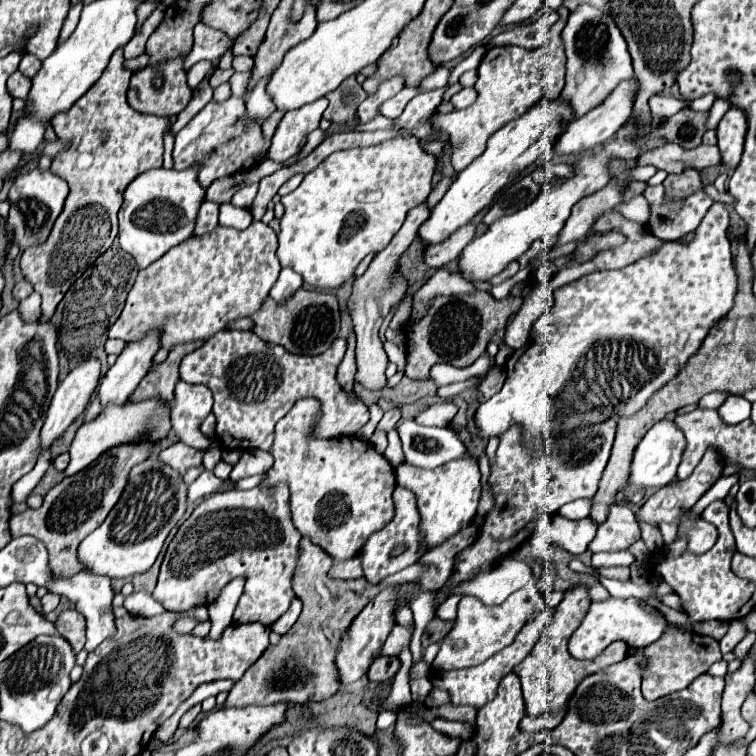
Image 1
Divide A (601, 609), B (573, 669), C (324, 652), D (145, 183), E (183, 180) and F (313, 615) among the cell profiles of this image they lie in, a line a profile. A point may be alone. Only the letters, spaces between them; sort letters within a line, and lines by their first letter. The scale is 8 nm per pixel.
A
B
C F
D E

